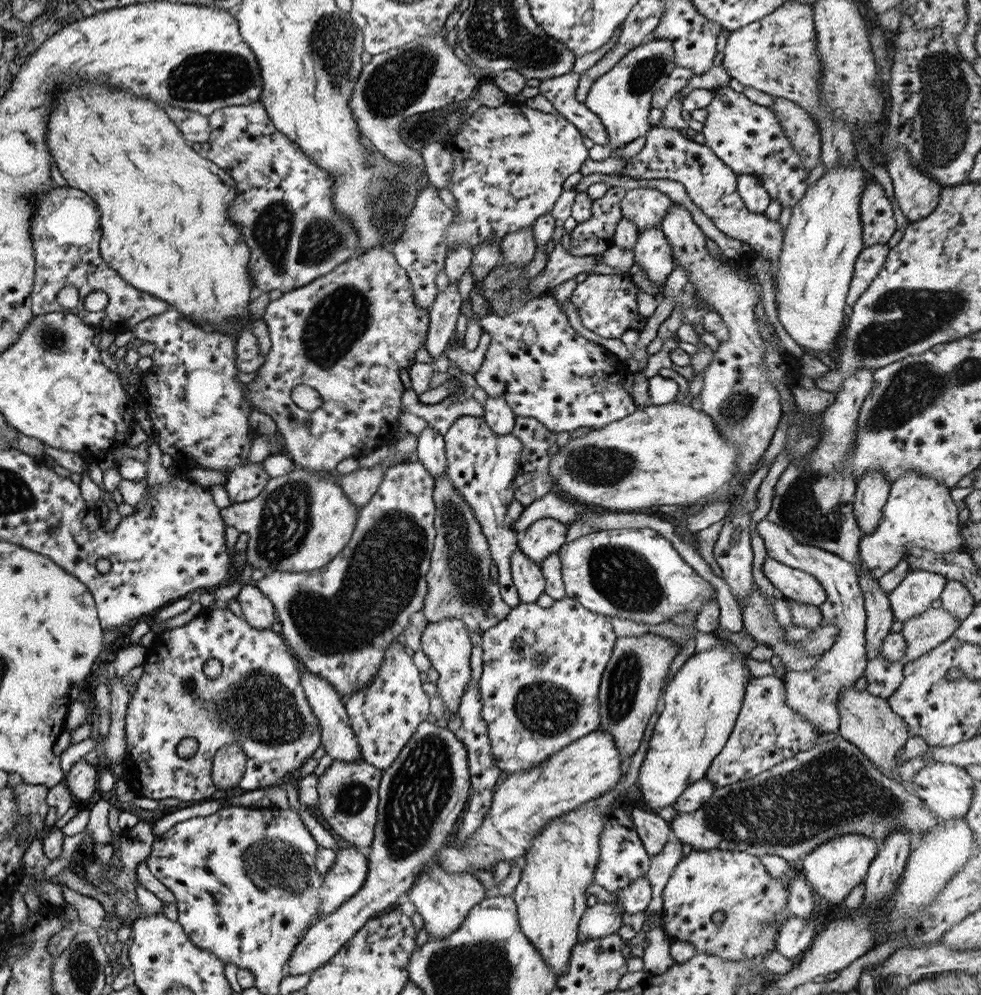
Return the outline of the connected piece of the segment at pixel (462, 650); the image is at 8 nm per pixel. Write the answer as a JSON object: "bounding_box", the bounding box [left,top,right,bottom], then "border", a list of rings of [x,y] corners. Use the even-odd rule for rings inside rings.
{"bounding_box":[420,618,472,714],"border":[[[443,618],[435,624],[427,624],[421,632],[420,649],[427,655],[432,668],[438,672],[438,679],[435,682],[437,697],[442,701],[444,710],[449,714],[457,711],[467,682],[471,678],[470,650],[472,644],[468,634],[463,622],[457,618]]]}

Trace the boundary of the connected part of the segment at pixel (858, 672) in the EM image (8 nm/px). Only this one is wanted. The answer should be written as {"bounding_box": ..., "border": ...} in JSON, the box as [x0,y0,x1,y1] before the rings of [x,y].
{"bounding_box":[755,518,867,735],"border":[[[767,518],[759,520],[755,524],[755,530],[763,540],[767,558],[815,577],[815,581],[827,595],[824,602],[818,605],[818,609],[823,623],[835,626],[839,630],[834,643],[821,654],[813,668],[805,672],[786,671],[781,679],[785,692],[783,698],[787,706],[803,715],[821,735],[838,730],[837,700],[847,688],[853,688],[855,680],[862,676],[867,661],[864,649],[864,603],[859,584],[855,580],[855,570],[849,562],[844,562],[831,552],[797,542],[790,532],[773,524]]]}

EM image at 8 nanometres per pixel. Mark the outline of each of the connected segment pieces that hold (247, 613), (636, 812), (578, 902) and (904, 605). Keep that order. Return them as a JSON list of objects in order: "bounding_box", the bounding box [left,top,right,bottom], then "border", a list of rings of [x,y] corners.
[{"bounding_box":[236,586,273,630],"border":[[[255,586],[238,587],[236,600],[242,610],[241,618],[255,630],[269,630],[273,615],[272,602],[269,601]]]},{"bounding_box":[631,808,670,858],"border":[[[633,808],[631,818],[638,839],[643,843],[649,858],[657,854],[670,839],[669,825],[649,809]]]},{"bounding_box":[512,803,610,978],"border":[[[583,803],[560,814],[541,827],[524,854],[525,866],[512,892],[518,927],[541,953],[556,978],[566,971],[571,947],[576,943],[579,919],[586,909],[586,888],[592,883],[599,860],[599,833],[610,811]]]},{"bounding_box":[889,571,947,621],"border":[[[909,571],[899,585],[889,593],[893,621],[905,621],[920,616],[941,595],[947,578],[933,572]]]}]

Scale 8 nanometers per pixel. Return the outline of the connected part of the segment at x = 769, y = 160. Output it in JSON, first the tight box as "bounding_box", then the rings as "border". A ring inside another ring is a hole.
{"bounding_box":[701,88,809,207],"border":[[[716,88],[709,90],[713,93],[712,100],[705,108],[706,118],[703,122],[701,134],[705,140],[704,146],[711,150],[721,162],[725,163],[736,175],[752,174],[759,178],[770,199],[776,198],[782,207],[793,206],[802,196],[806,189],[805,179],[809,171],[804,170],[801,158],[793,152],[786,134],[783,132],[777,116],[773,110],[765,106],[757,106],[742,94],[738,94],[731,88]]]}

